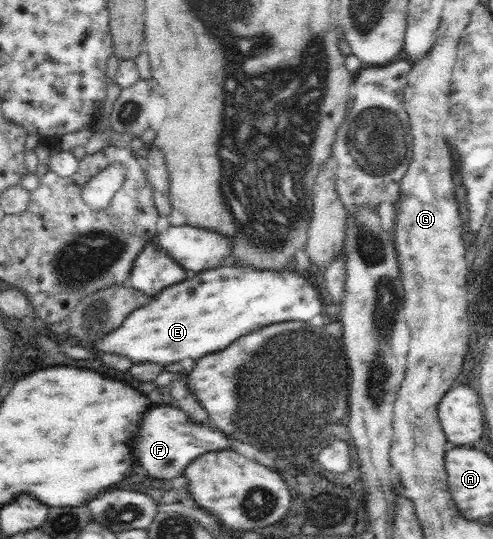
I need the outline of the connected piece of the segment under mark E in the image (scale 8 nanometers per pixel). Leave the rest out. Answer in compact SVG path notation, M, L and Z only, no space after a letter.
M226 262L227 267L207 269L193 278L185 278L179 283L166 287L159 295L150 298L141 308L135 309L127 319L115 330L109 332L97 347L105 353L118 353L131 357L133 363L155 362L166 366L181 361L185 357L198 360L203 355L221 351L229 347L235 340L253 329L281 323L281 321L309 321L313 317L321 317L321 294L297 270L269 271L269 269L251 269L251 267Z

